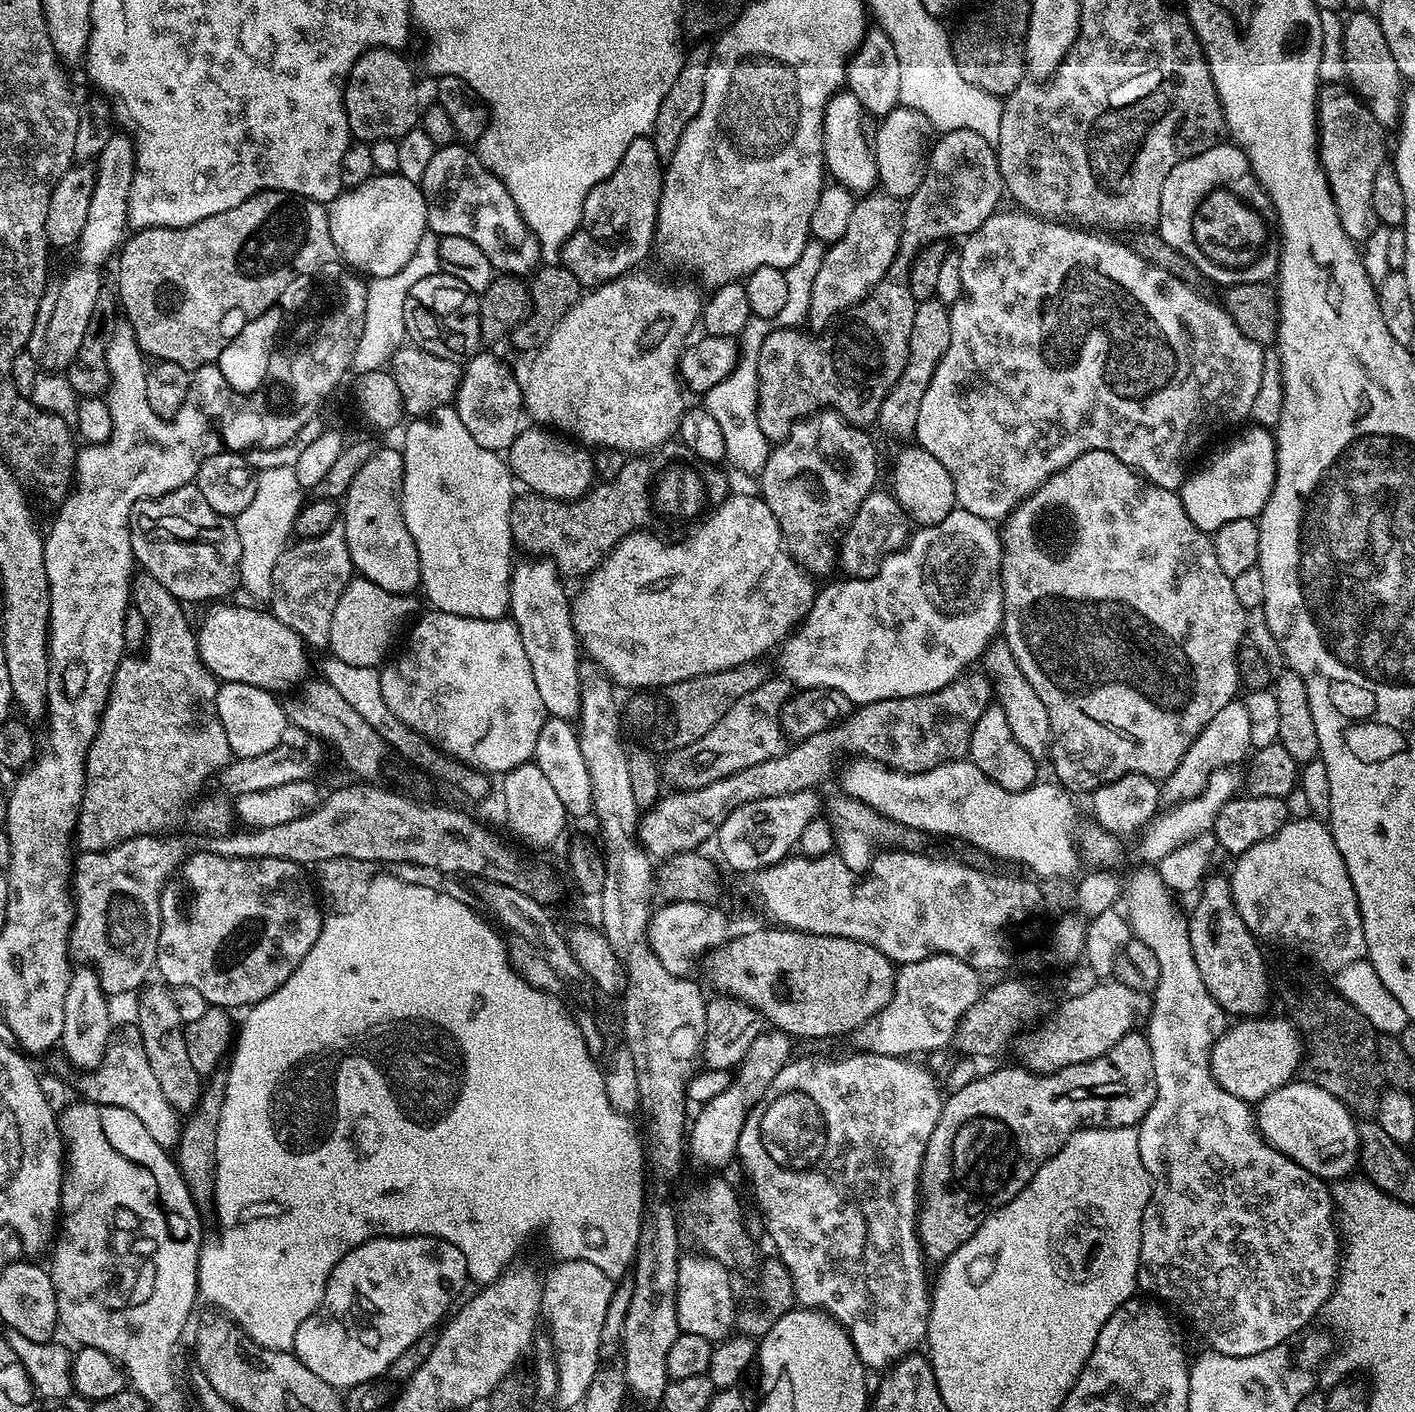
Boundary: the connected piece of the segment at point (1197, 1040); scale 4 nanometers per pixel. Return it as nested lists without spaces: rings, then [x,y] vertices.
[[[1140,866],[1140,869],[1138,869],[1137,872],[1129,878],[1129,880],[1126,880],[1126,900],[1127,896],[1128,910],[1126,909],[1126,917],[1128,919],[1128,923],[1131,924],[1131,935],[1137,940],[1146,942],[1146,946],[1150,946],[1150,950],[1154,950],[1154,958],[1158,958],[1160,974],[1160,977],[1158,978],[1158,986],[1152,996],[1152,1014],[1146,1021],[1146,1035],[1148,1037],[1148,1041],[1150,1042],[1150,1052],[1154,1058],[1154,1082],[1156,1083],[1156,1097],[1150,1106],[1150,1110],[1145,1114],[1144,1119],[1141,1120],[1138,1125],[1138,1154],[1142,1154],[1142,1166],[1146,1166],[1146,1170],[1152,1179],[1152,1197],[1146,1206],[1146,1210],[1142,1214],[1140,1269],[1136,1275],[1136,1282],[1141,1293],[1151,1294],[1157,1301],[1163,1302],[1165,1305],[1171,1306],[1171,1304],[1173,1304],[1173,1306],[1176,1307],[1186,1319],[1188,1319],[1189,1326],[1192,1327],[1193,1330],[1196,1331],[1197,1334],[1209,1344],[1207,1347],[1211,1349],[1211,1351],[1221,1352],[1227,1356],[1249,1356],[1250,1354],[1262,1354],[1262,1350],[1270,1350],[1279,1344],[1287,1345],[1289,1343],[1288,1339],[1290,1339],[1295,1332],[1301,1331],[1300,1333],[1303,1333],[1305,1329],[1309,1327],[1307,1324],[1310,1323],[1311,1320],[1319,1314],[1319,1312],[1321,1315],[1322,1309],[1328,1303],[1328,1299],[1332,1297],[1332,1291],[1336,1289],[1336,1278],[1340,1275],[1340,1266],[1342,1263],[1342,1236],[1341,1233],[1337,1231],[1338,1224],[1334,1219],[1332,1194],[1329,1185],[1325,1183],[1325,1181],[1321,1180],[1319,1176],[1310,1174],[1310,1170],[1306,1170],[1302,1166],[1298,1166],[1298,1162],[1294,1162],[1288,1156],[1283,1156],[1281,1152],[1274,1150],[1274,1146],[1267,1144],[1263,1136],[1260,1135],[1258,1120],[1254,1115],[1253,1109],[1252,1112],[1248,1109],[1251,1108],[1249,1101],[1234,1098],[1234,1094],[1230,1094],[1230,1090],[1222,1090],[1222,1086],[1220,1086],[1214,1078],[1212,1067],[1210,1066],[1210,1058],[1212,1057],[1212,1048],[1216,1045],[1216,1039],[1226,1031],[1226,1023],[1224,1024],[1224,1020],[1226,1021],[1226,1013],[1224,1009],[1218,1006],[1218,1002],[1214,1002],[1214,998],[1210,994],[1210,990],[1206,990],[1206,982],[1202,982],[1202,974],[1198,974],[1198,962],[1194,962],[1194,950],[1190,946],[1190,934],[1188,933],[1188,921],[1185,913],[1183,911],[1180,913],[1179,910],[1176,909],[1176,904],[1172,901],[1172,899],[1174,899],[1173,893],[1164,885],[1164,879],[1160,877],[1159,871],[1152,866]]]

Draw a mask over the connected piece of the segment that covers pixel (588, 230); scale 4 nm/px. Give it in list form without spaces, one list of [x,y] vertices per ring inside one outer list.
[[[648,136],[638,138],[626,146],[626,154],[622,154],[622,162],[590,194],[586,194],[584,203],[584,216],[580,219],[579,230],[575,232],[572,239],[564,243],[562,253],[562,264],[578,278],[582,286],[595,286],[605,284],[607,280],[616,280],[620,276],[629,275],[635,264],[640,264],[651,253],[656,238],[656,215],[660,205],[660,195],[664,185],[665,165],[662,163],[658,150],[654,150],[651,139]]]

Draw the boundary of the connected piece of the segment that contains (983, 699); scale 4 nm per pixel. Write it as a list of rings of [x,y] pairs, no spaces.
[[[965,674],[954,682],[942,686],[942,690],[934,690],[930,694],[918,694],[910,698],[890,698],[873,704],[861,704],[851,714],[845,715],[839,722],[833,723],[823,732],[805,736],[799,742],[793,743],[781,756],[766,758],[766,762],[758,762],[758,766],[746,766],[746,770],[738,770],[726,778],[718,778],[701,788],[691,790],[672,790],[669,794],[661,795],[656,805],[641,815],[638,825],[638,843],[649,856],[663,862],[679,852],[689,852],[699,849],[713,839],[716,831],[730,818],[738,806],[746,806],[746,802],[758,802],[762,798],[778,798],[786,794],[815,789],[815,784],[824,780],[824,772],[832,768],[832,763],[843,752],[852,752],[857,757],[866,760],[877,760],[899,772],[925,772],[939,764],[951,760],[963,760],[968,756],[968,747],[972,737],[972,727],[982,718],[994,700],[994,685],[987,675],[971,676]]]

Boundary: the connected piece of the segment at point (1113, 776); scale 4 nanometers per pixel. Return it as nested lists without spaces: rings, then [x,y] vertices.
[[[1090,450],[1086,454],[1074,458],[1074,462],[1070,462],[1062,470],[1055,472],[1046,482],[1042,482],[1042,486],[1038,486],[1038,490],[1034,490],[1026,499],[1020,501],[1018,507],[1003,521],[1002,539],[1004,542],[1004,557],[1002,558],[1004,623],[1002,625],[1002,636],[1003,639],[1008,641],[1010,650],[1018,662],[1022,674],[1026,674],[1026,682],[1030,682],[1030,686],[1034,686],[1034,694],[1038,694],[1038,698],[1042,698],[1042,702],[1046,705],[1046,714],[1050,714],[1050,726],[1054,737],[1050,764],[1056,767],[1055,779],[1076,794],[1079,794],[1079,792],[1091,794],[1097,788],[1101,788],[1103,784],[1114,782],[1131,772],[1146,774],[1154,781],[1163,782],[1178,766],[1179,760],[1186,754],[1186,750],[1191,746],[1191,743],[1198,738],[1198,734],[1202,734],[1202,730],[1210,722],[1210,718],[1214,718],[1214,714],[1218,714],[1218,710],[1222,710],[1222,706],[1226,706],[1232,700],[1237,699],[1239,692],[1236,691],[1241,691],[1242,688],[1236,655],[1240,653],[1240,649],[1246,640],[1249,609],[1244,608],[1242,602],[1238,602],[1238,597],[1234,595],[1232,577],[1226,574],[1226,570],[1222,570],[1222,566],[1218,566],[1218,554],[1212,545],[1212,536],[1203,532],[1198,526],[1194,526],[1194,522],[1190,522],[1190,518],[1176,492],[1148,483],[1147,479],[1141,476],[1137,469],[1123,464],[1114,454],[1102,450]]]

